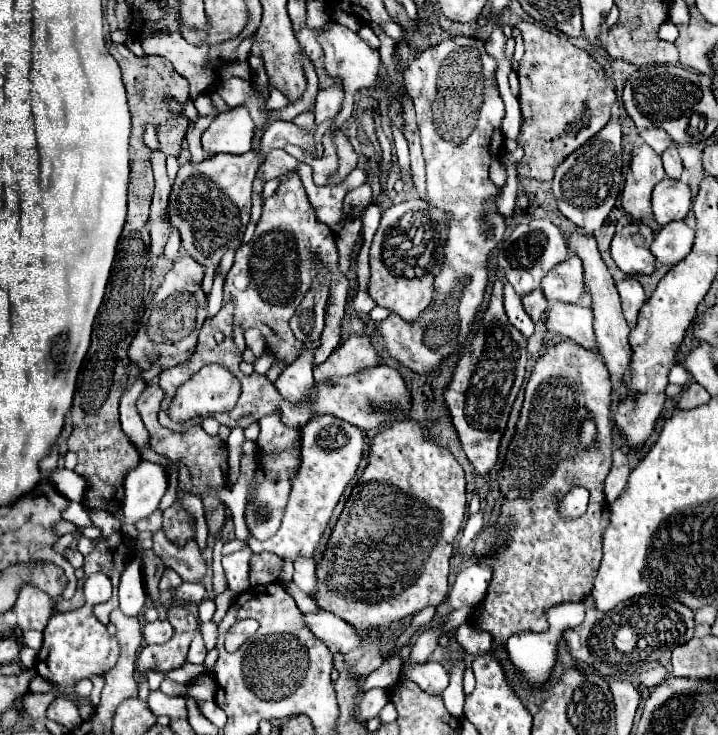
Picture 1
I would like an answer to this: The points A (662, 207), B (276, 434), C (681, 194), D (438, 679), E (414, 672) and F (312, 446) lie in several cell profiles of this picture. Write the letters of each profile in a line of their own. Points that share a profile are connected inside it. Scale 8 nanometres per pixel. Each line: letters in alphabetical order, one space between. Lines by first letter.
A C
B
D E
F

